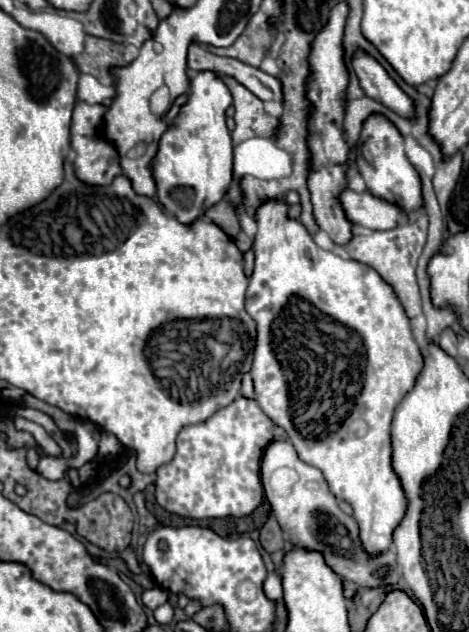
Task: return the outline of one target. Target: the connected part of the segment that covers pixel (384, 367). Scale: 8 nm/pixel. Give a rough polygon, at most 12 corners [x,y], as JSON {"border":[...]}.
{"border":[[256,212],[254,398],[390,548],[422,370],[394,290]]}

